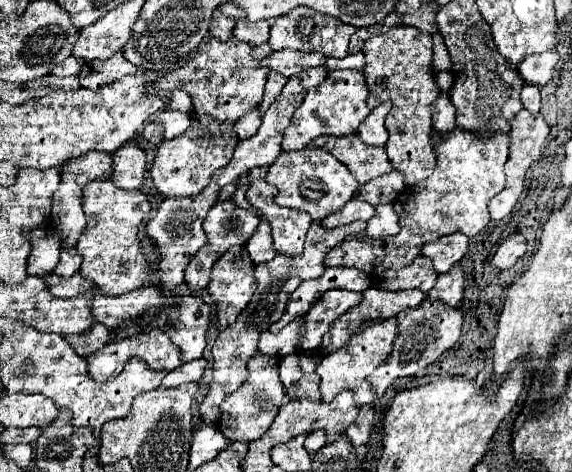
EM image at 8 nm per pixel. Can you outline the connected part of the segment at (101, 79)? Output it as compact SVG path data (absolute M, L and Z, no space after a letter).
M116 52L114 56L110 56L110 60L92 60L92 62L86 62L84 68L80 70L78 78L80 78L80 84L84 88L90 88L90 90L98 90L106 84L112 84L124 76L130 76L130 74L136 74L136 66L132 62L128 62L124 58L122 52Z

